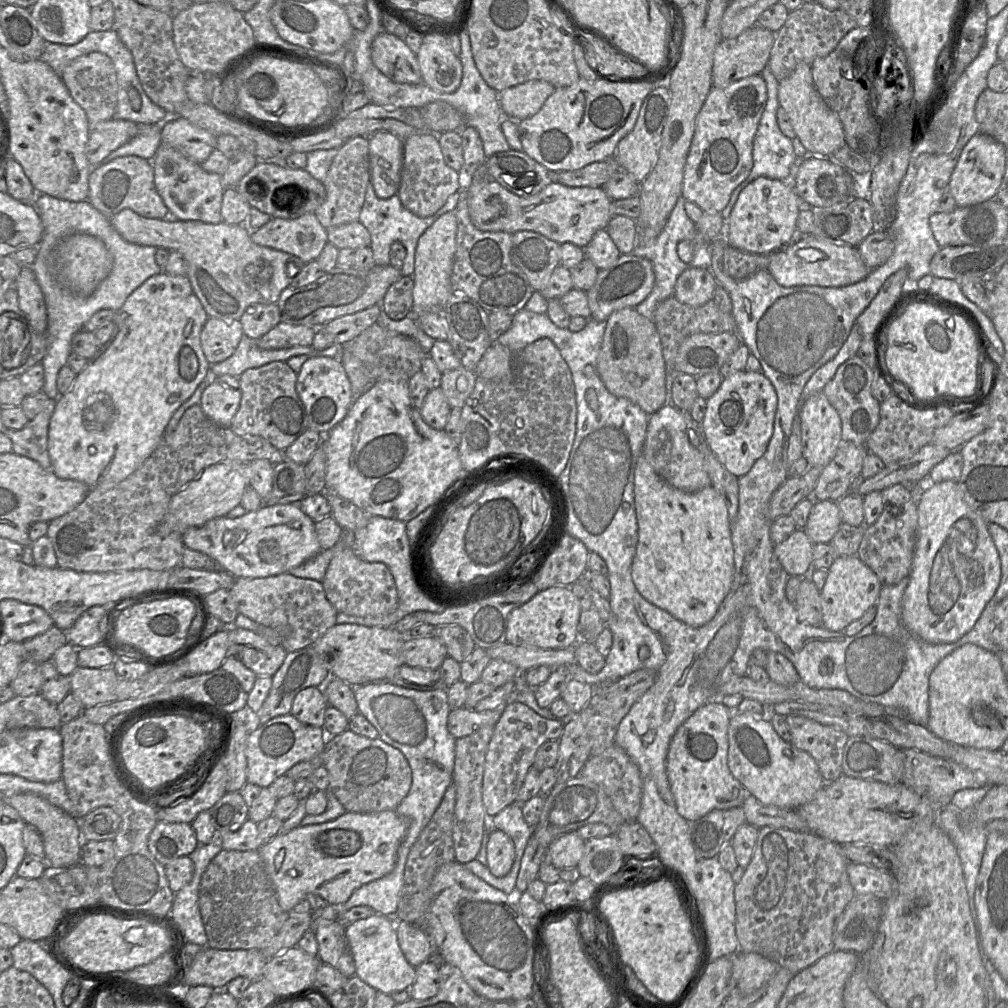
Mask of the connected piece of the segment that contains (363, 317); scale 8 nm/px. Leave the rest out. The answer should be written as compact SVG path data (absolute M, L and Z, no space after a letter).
M375 304L362 311L335 318L316 330L323 330L332 335L335 344L343 344L376 323L381 309L381 304Z

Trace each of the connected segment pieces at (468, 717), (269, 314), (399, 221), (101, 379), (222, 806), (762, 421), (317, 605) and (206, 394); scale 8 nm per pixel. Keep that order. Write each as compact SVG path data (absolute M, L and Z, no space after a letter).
M509 702L498 708L484 712L476 712L465 707L451 710L448 715L447 727L455 738L468 736L485 725L495 726Z
M277 303L251 305L246 308L239 321L246 336L258 339L280 322L278 305Z
M463 179L461 189L449 196L446 203L433 215L429 217L418 217L407 210L401 203L397 194L388 199L377 197L373 185L368 183L366 188L365 200L362 206L359 220L371 236L371 249L374 255L375 265L386 266L390 264L390 246L394 242L400 242L406 249L406 257L401 269L404 276L413 276L415 268L415 251L420 236L431 226L440 216L447 212L454 212L462 191L466 191L470 186L470 179Z
M161 272L148 278L128 296L124 304L115 311L114 329L109 339L99 346L96 354L76 375L71 388L56 399L48 427L47 450L51 461L51 470L58 478L83 482L89 487L89 490L113 488L152 455L165 433L165 427L172 414L192 396L205 377L211 376L210 364L207 362L200 344L200 333L207 319L208 315L194 294L187 276L174 276Z
M226 792L208 811L215 829L228 833L237 831L249 819L248 809L240 792Z
M737 371L723 378L719 389L706 402L701 423L708 446L726 469L741 477L766 451L773 434L777 394L762 372Z
M290 573L262 578L239 577L230 593L238 612L258 624L268 627L288 624L292 628L292 633L281 643L287 652L311 646L336 624L338 611L326 598L322 583L314 579L299 578Z
M211 376L211 383L201 395L200 406L206 417L218 425L229 427L239 408L240 400L238 377Z

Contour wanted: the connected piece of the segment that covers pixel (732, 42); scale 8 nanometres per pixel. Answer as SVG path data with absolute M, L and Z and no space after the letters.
M755 25L738 37L722 40L715 49L712 68L712 88L725 88L749 76L759 75L767 66L775 42L775 33Z

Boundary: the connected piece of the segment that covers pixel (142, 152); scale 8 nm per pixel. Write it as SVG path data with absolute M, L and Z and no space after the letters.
M166 121L155 124L139 124L139 133L129 142L111 152L100 163L92 165L91 171L122 156L138 156L152 160L161 144L161 132Z

